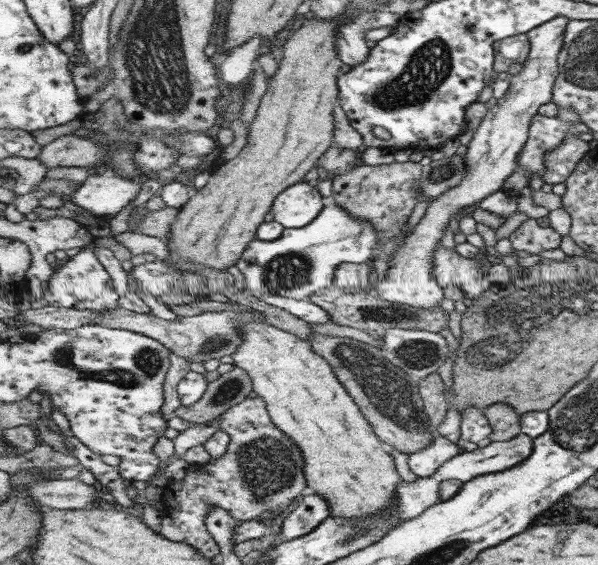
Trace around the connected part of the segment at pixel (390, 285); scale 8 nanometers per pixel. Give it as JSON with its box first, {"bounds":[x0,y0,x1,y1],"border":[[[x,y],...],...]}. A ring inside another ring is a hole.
{"bounds":[370,17,569,311],"border":[[[555,17],[525,33],[529,50],[520,71],[510,80],[507,92],[486,110],[465,145],[463,165],[468,175],[444,193],[424,201],[423,213],[415,230],[389,262],[381,283],[384,286],[382,291],[378,291],[375,285],[370,288],[376,291],[379,299],[424,308],[424,311],[434,311],[439,306],[445,292],[433,278],[433,251],[437,249],[436,243],[453,217],[458,217],[462,209],[472,208],[478,201],[502,189],[504,179],[516,170],[515,159],[526,141],[530,119],[540,105],[551,101],[551,89],[558,75],[556,56],[561,50],[563,33],[569,21],[566,17]]]}

